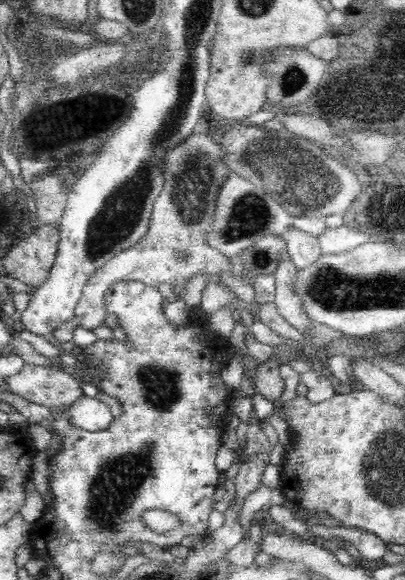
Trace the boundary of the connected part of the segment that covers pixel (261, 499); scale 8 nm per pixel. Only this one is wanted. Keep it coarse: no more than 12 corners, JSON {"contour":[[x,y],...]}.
{"contour":[[263,483],[245,497],[240,511],[244,539],[249,539],[254,513],[262,507],[282,505],[281,489]]}

